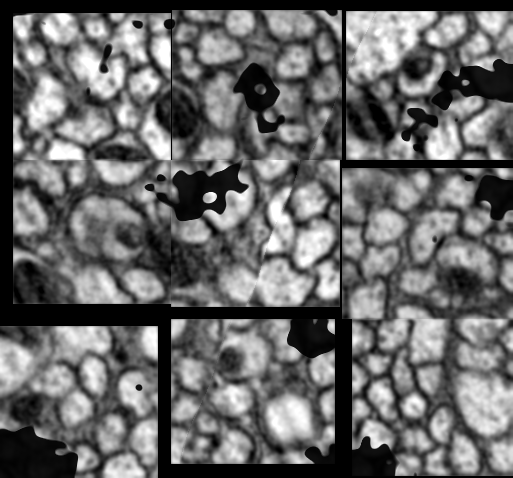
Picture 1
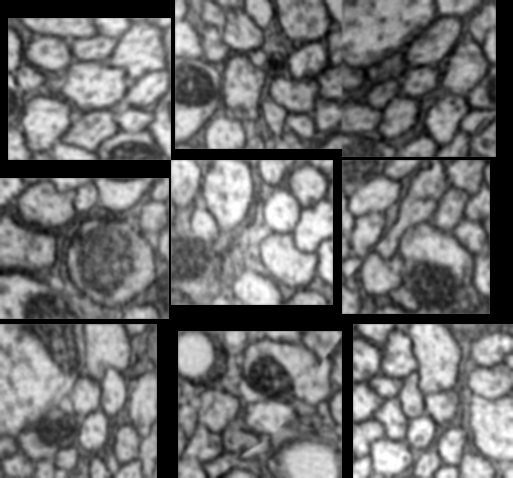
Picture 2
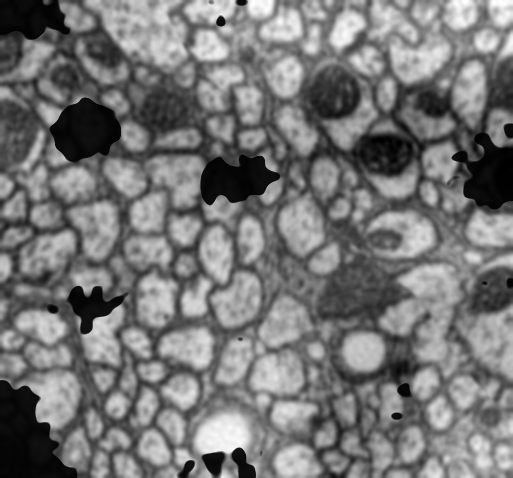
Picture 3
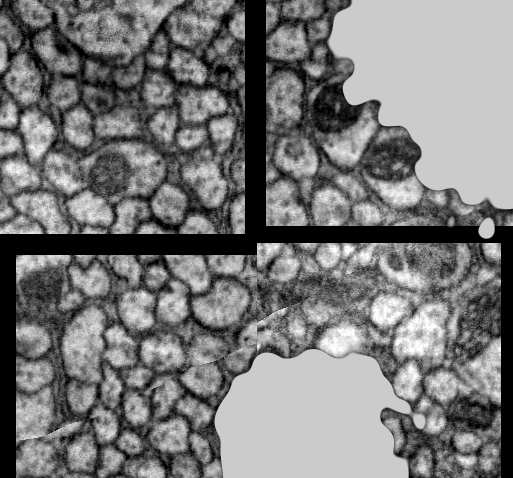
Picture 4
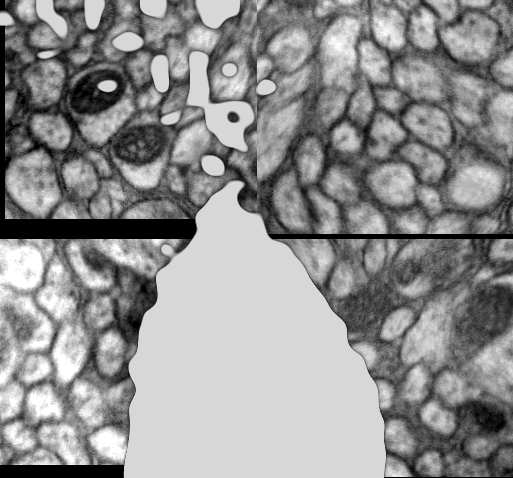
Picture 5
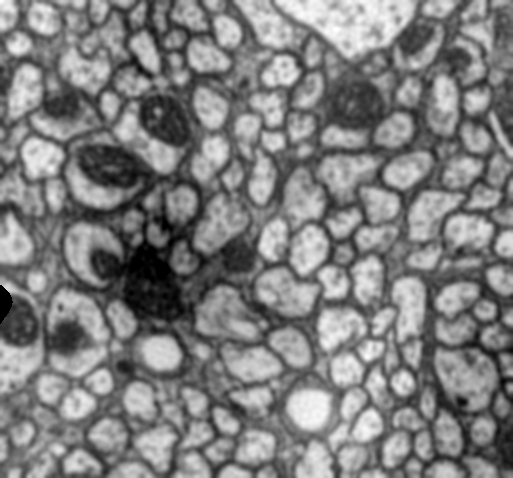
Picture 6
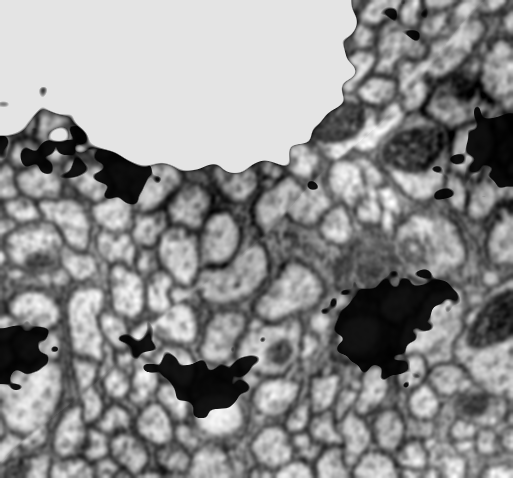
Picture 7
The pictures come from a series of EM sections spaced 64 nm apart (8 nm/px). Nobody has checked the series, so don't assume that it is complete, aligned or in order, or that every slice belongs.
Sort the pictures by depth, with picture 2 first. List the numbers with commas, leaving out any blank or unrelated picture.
2, 4, 5, 1, 7, 3, 6

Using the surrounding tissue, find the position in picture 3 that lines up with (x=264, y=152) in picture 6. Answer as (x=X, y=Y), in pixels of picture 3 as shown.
(x=264, y=149)

